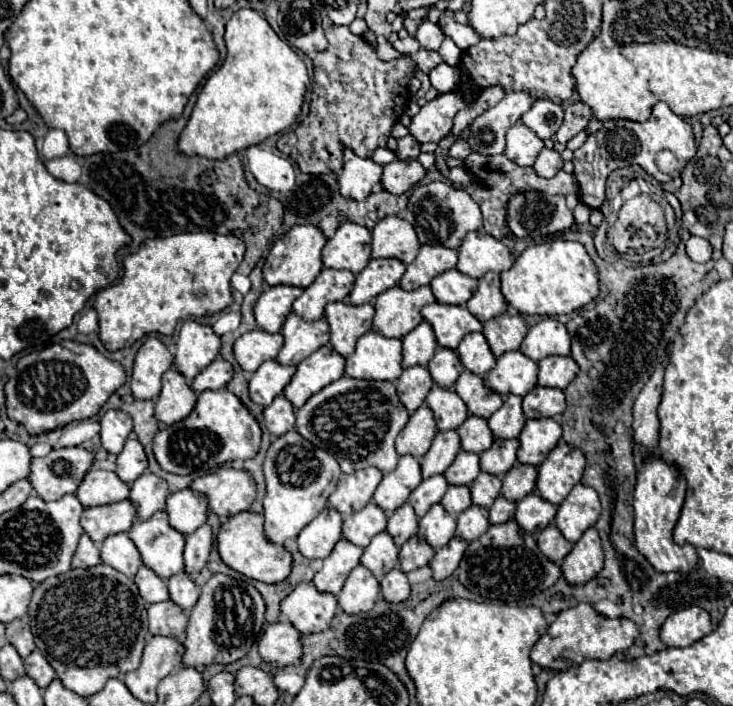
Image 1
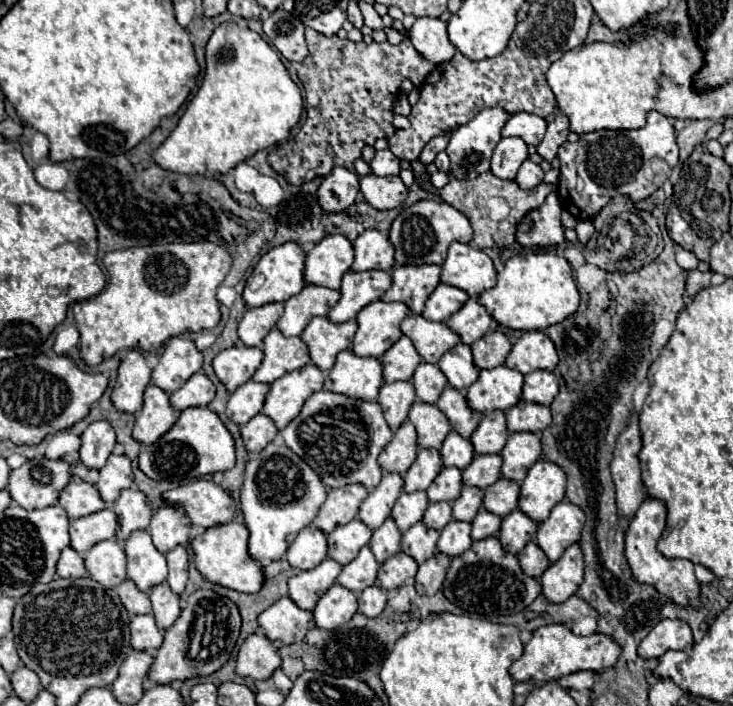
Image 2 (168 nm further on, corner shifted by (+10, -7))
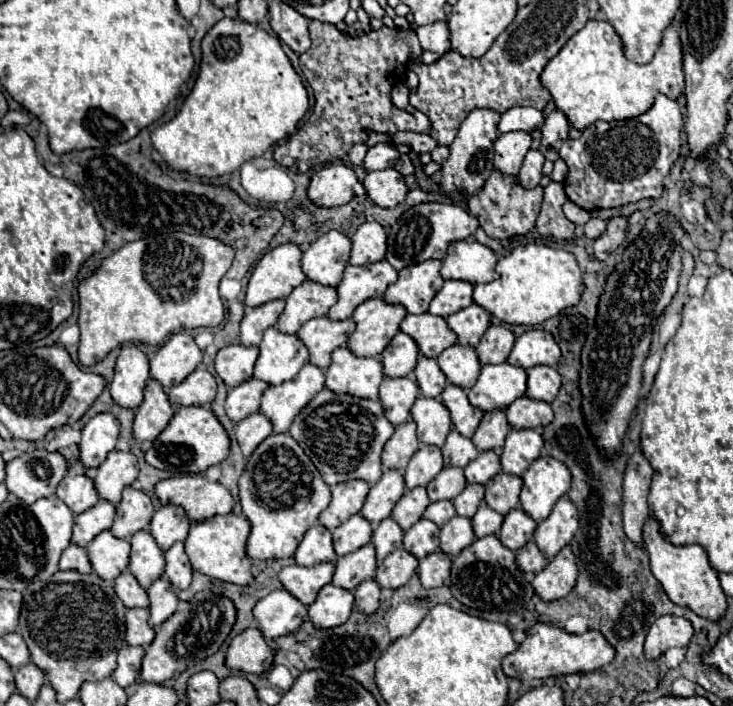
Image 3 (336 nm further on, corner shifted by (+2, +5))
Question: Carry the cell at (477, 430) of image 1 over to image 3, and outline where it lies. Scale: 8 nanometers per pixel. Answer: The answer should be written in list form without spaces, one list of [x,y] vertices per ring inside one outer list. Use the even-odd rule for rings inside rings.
[[[451,429],[445,445],[441,447],[441,455],[445,467],[465,467],[469,461],[473,461],[479,455],[479,451],[471,439],[461,437],[461,433]]]

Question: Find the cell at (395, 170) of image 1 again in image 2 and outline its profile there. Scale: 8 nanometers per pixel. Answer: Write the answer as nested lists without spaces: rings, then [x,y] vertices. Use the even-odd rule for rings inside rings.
[[[369,173],[361,179],[361,193],[365,201],[371,203],[375,209],[395,209],[409,195],[399,175],[379,177],[375,173]]]

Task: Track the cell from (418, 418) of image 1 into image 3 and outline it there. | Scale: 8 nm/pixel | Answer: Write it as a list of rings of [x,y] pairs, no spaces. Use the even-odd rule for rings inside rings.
[[[409,419],[403,425],[399,425],[393,437],[387,441],[381,455],[383,469],[397,469],[403,473],[405,465],[409,463],[409,459],[417,449],[419,449],[419,439],[415,433],[415,423]]]

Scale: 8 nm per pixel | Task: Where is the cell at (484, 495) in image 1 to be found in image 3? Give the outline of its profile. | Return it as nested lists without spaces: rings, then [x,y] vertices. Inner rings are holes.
[[[477,483],[467,485],[467,487],[463,489],[463,493],[459,493],[459,495],[453,499],[453,505],[455,505],[457,515],[471,519],[471,517],[477,513],[477,509],[479,509],[479,505],[481,505],[481,501],[483,501],[483,495],[485,495],[483,485],[477,485]]]

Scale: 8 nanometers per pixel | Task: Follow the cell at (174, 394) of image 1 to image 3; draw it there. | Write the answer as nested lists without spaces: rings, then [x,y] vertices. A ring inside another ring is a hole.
[[[149,379],[145,385],[145,399],[135,409],[133,437],[137,437],[139,443],[155,441],[159,433],[165,429],[165,425],[171,421],[171,417],[173,407],[167,399],[167,393],[163,391],[159,381]]]

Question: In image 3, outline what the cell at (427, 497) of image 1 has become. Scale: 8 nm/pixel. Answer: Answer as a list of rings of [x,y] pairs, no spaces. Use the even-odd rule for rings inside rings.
[[[417,487],[417,489],[407,489],[405,495],[399,499],[399,503],[395,503],[393,507],[393,513],[391,517],[397,521],[397,525],[407,531],[411,525],[415,525],[423,511],[427,509],[429,505],[429,497],[427,497],[427,491],[425,487]]]

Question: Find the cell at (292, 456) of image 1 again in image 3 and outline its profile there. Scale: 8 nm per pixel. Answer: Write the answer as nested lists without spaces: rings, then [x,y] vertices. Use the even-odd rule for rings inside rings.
[[[269,435],[249,457],[239,479],[239,503],[251,523],[245,553],[253,561],[289,559],[305,531],[317,523],[319,513],[329,505],[331,491],[317,467],[291,435]]]

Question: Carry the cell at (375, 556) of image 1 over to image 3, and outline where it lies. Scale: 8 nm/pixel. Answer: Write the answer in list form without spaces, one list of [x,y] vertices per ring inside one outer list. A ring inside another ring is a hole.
[[[365,545],[345,557],[339,557],[335,561],[335,573],[333,573],[333,585],[353,591],[359,583],[373,579],[377,569],[375,561],[375,549],[373,545]]]

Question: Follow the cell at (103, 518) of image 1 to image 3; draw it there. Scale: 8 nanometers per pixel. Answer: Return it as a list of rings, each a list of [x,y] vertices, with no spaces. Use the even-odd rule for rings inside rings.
[[[101,499],[95,507],[87,509],[85,513],[75,515],[71,541],[73,541],[75,545],[87,547],[101,531],[111,529],[113,517],[115,517],[115,505]]]

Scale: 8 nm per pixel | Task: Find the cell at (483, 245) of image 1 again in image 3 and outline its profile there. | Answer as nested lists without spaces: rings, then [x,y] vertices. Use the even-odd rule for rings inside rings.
[[[473,239],[455,241],[447,249],[447,257],[441,267],[441,277],[469,281],[473,285],[489,283],[499,277],[495,271],[495,263],[497,257],[489,247]]]

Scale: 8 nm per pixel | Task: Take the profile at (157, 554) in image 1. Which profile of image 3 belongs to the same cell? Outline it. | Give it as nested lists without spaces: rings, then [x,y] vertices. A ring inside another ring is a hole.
[[[139,531],[131,537],[129,571],[143,589],[149,589],[151,583],[163,575],[165,557],[149,531]]]

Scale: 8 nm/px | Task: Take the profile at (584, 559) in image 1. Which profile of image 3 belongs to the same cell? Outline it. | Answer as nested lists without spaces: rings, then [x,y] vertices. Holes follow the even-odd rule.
[[[563,547],[557,557],[547,563],[547,567],[537,573],[531,581],[535,595],[539,595],[541,601],[555,601],[565,597],[577,581],[577,567],[575,567],[575,555],[571,549]]]

